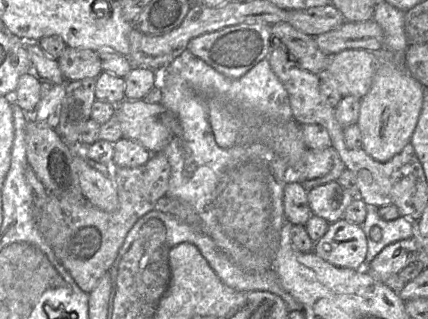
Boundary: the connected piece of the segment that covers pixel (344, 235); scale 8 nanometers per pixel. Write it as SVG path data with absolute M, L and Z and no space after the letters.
M339 219L329 224L313 251L322 260L336 267L362 270L365 267L367 248L362 227Z

